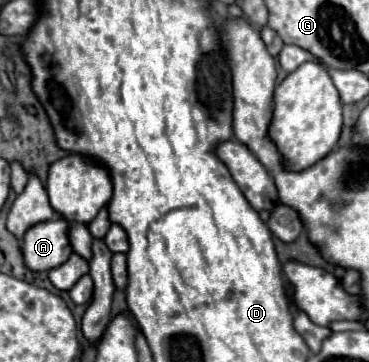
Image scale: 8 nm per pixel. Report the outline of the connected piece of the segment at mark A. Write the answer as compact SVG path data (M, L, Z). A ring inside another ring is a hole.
M53 218L41 222L39 226L31 226L21 242L23 262L33 272L49 272L71 256L71 244L67 236L67 220Z

